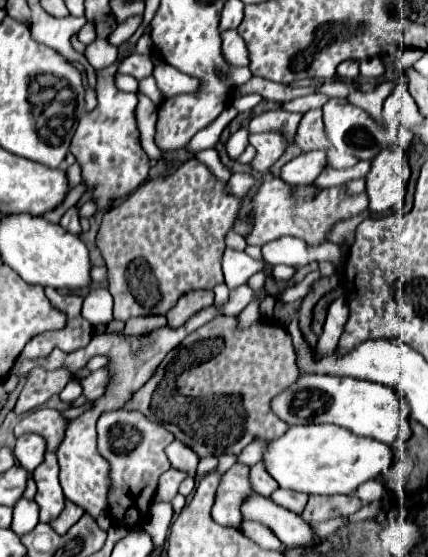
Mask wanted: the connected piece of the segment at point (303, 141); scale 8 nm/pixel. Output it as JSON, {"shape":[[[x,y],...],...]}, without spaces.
{"shape":[[[311,109],[303,115],[303,119],[299,123],[299,129],[297,129],[295,145],[288,146],[280,159],[273,165],[273,175],[279,177],[281,167],[299,156],[301,151],[309,152],[329,147],[329,141],[325,139],[325,129],[323,129],[323,119],[321,117],[323,117],[321,109]]]}

